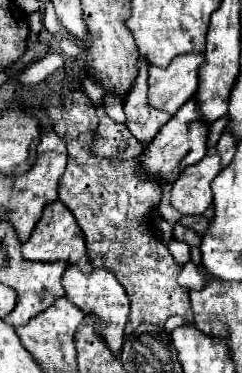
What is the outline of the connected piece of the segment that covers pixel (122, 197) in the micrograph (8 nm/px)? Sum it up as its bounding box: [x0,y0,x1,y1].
[47,91,193,335]

